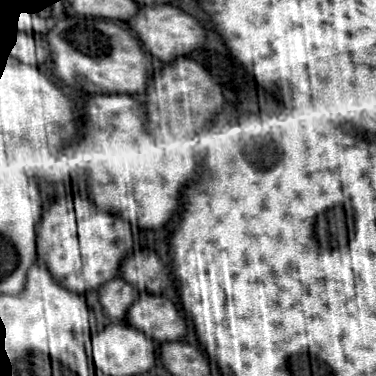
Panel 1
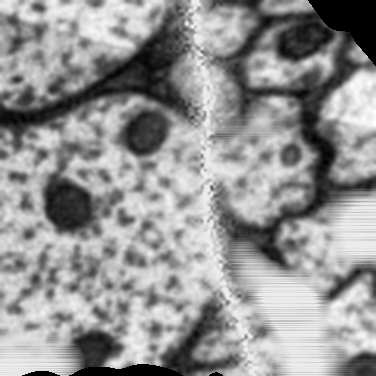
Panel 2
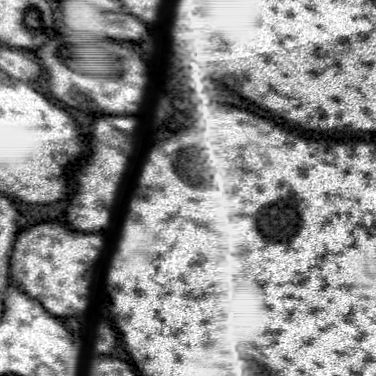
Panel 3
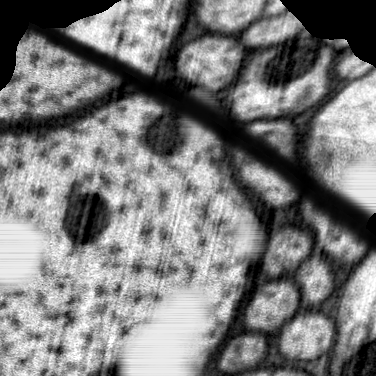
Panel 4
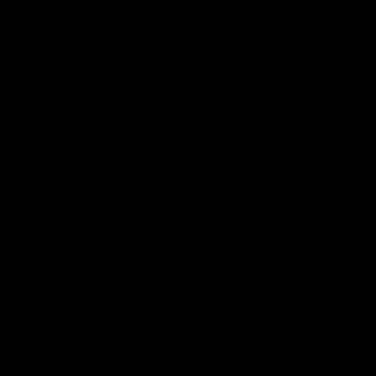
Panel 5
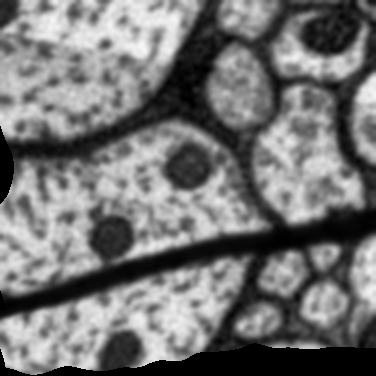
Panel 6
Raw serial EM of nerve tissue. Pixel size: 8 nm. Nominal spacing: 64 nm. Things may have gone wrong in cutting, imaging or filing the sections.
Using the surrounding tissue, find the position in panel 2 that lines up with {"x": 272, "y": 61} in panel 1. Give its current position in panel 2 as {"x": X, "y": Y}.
{"x": 117, "y": 38}

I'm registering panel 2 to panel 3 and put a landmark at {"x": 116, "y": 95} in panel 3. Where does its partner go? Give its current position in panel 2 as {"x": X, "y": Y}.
{"x": 282, "y": 73}

